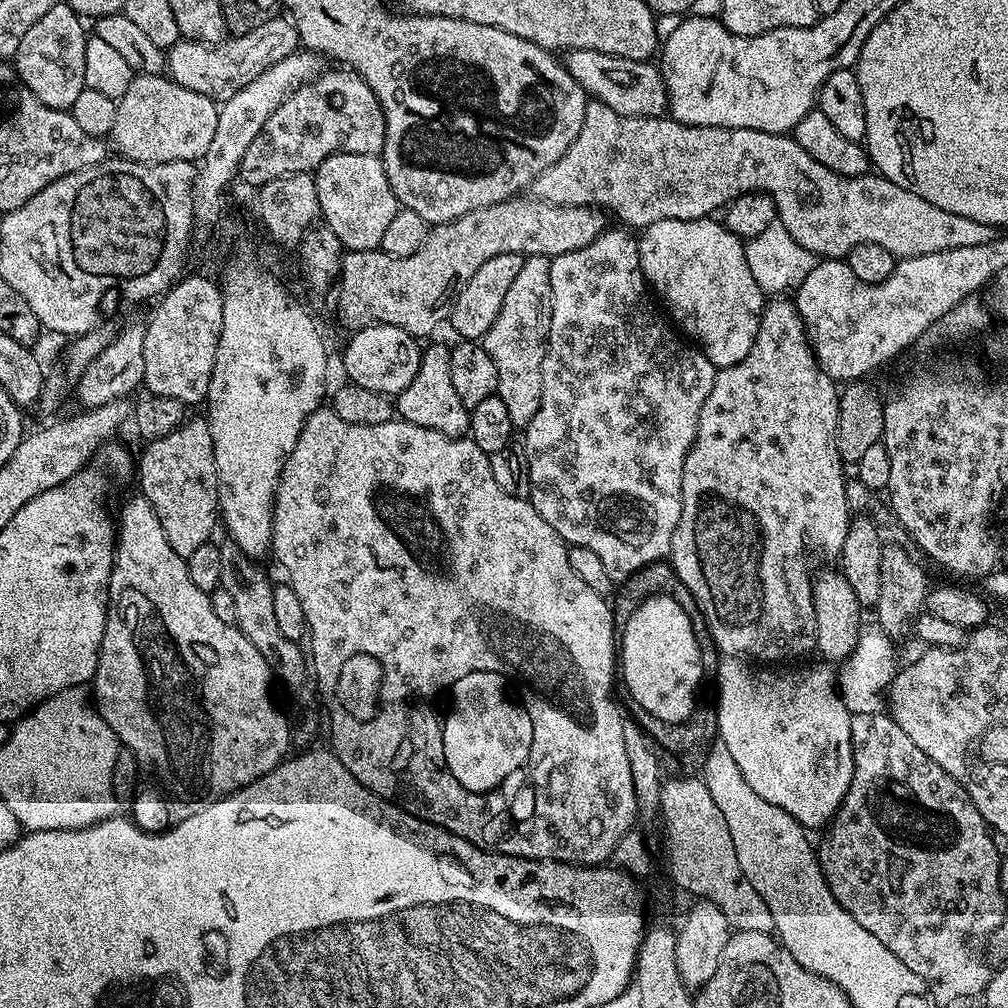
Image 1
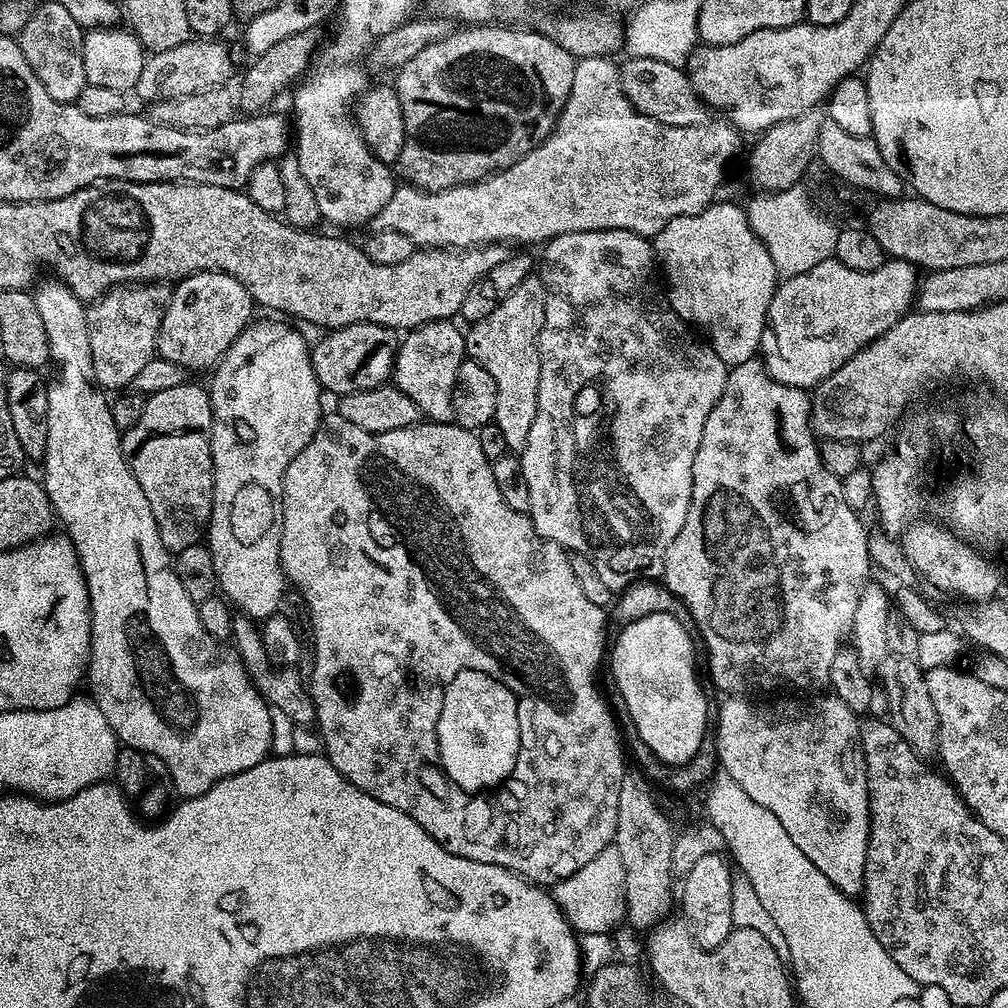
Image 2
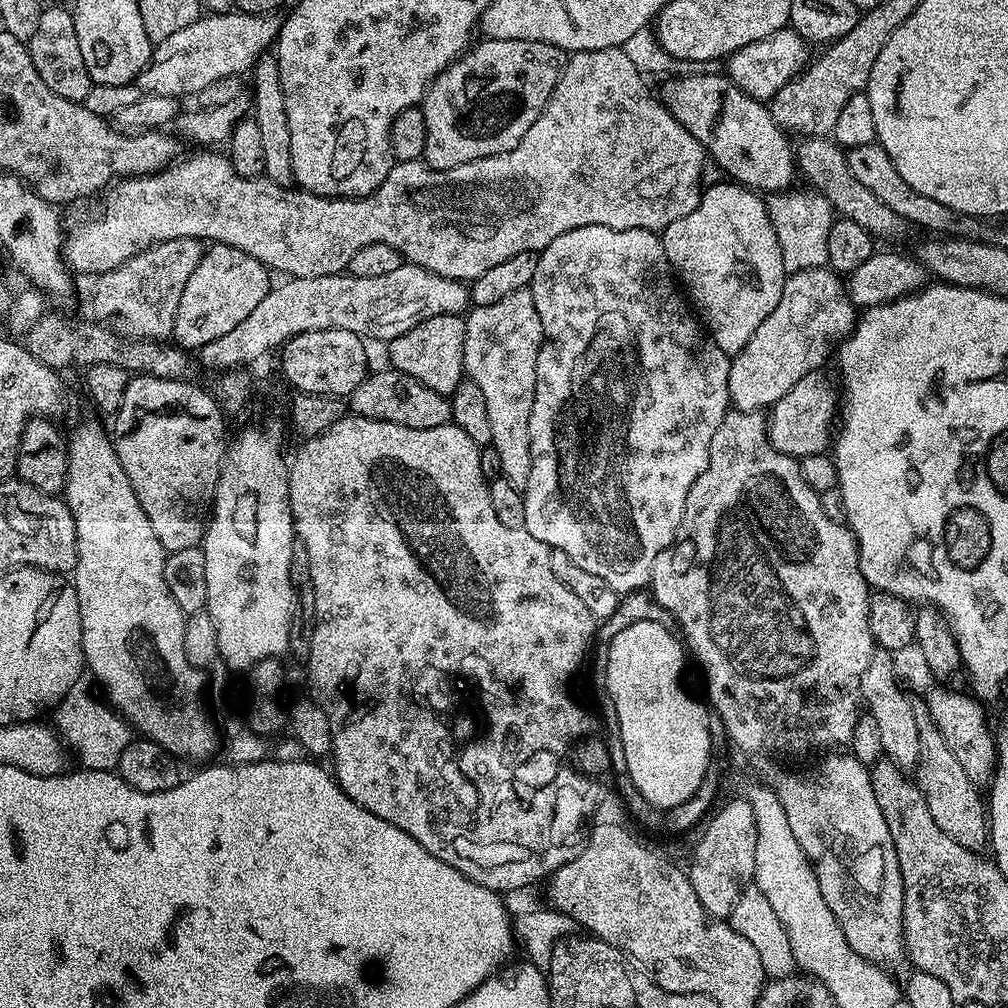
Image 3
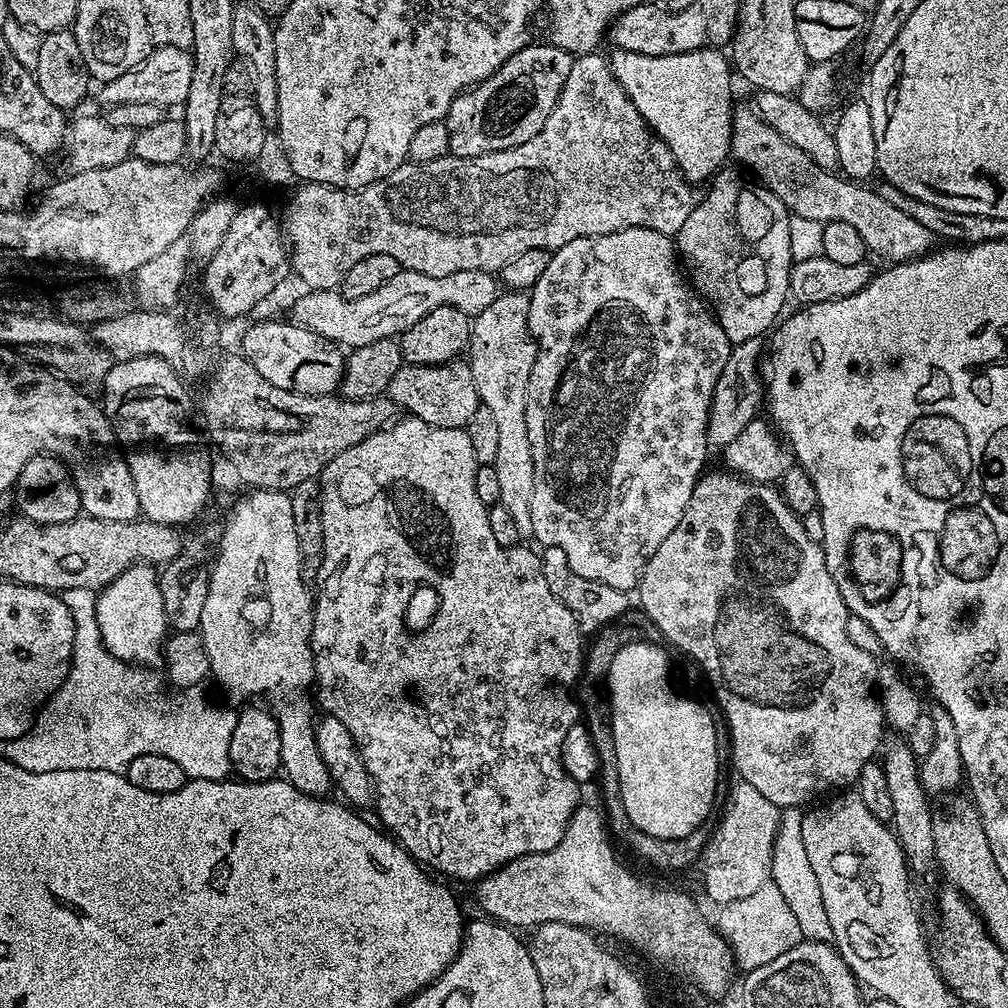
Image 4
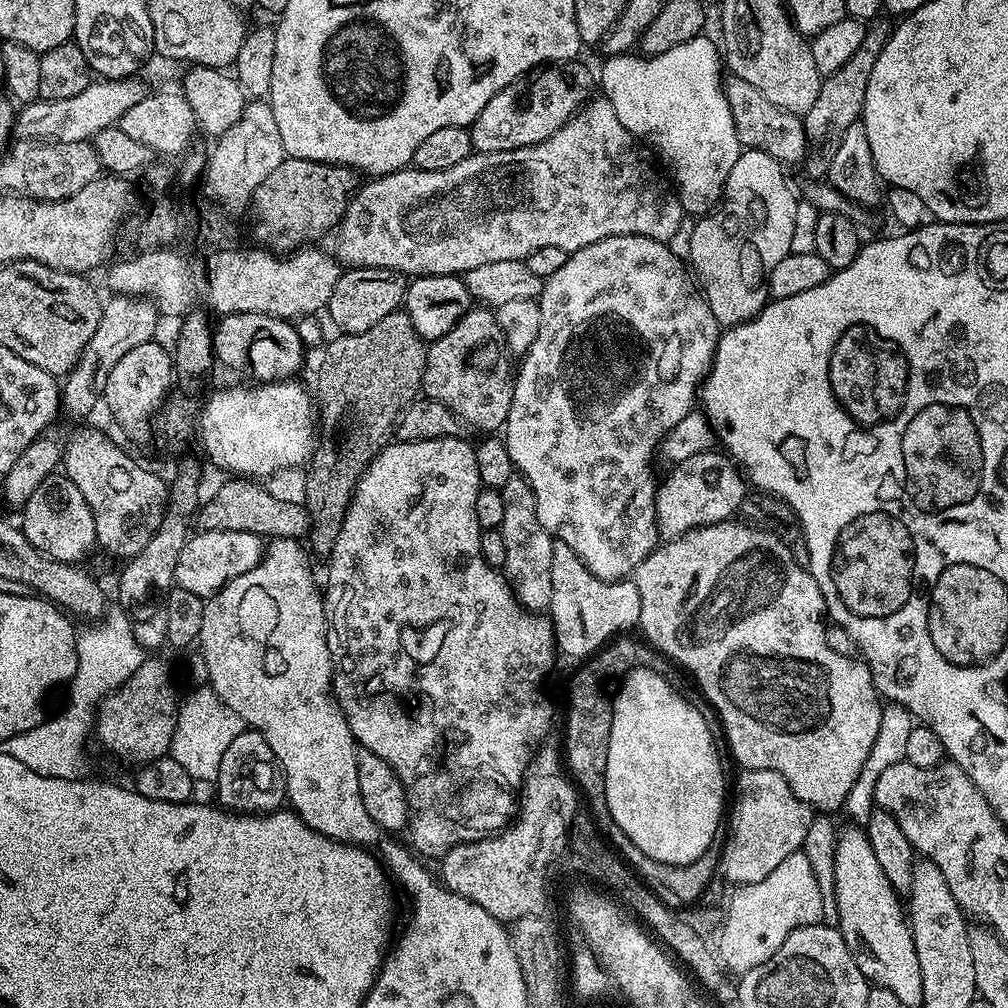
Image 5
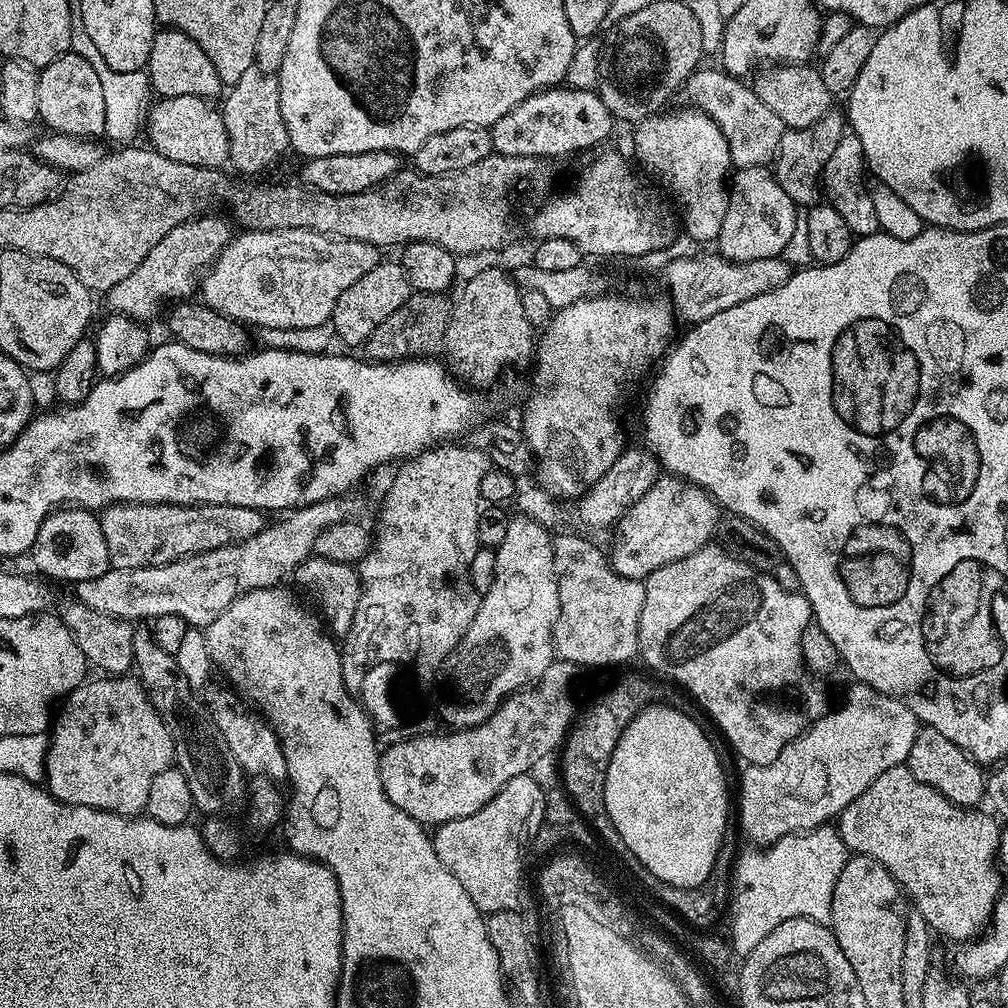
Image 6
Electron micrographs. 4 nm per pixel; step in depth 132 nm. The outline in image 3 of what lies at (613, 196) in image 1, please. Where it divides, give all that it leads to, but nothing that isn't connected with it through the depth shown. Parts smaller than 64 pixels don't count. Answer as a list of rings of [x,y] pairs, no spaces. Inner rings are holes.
[[[623,47],[573,52],[567,57],[564,73],[561,74],[560,81],[556,83],[552,97],[546,102],[538,122],[534,122],[534,126],[530,126],[530,130],[522,138],[522,142],[518,146],[514,146],[514,150],[503,152],[497,156],[478,158],[474,162],[466,162],[462,166],[454,166],[450,170],[432,168],[425,164],[423,159],[401,160],[393,163],[390,174],[386,174],[386,178],[382,182],[382,186],[378,186],[378,190],[374,190],[371,196],[358,196],[355,200],[316,196],[313,192],[305,192],[296,186],[283,188],[264,176],[243,176],[238,174],[238,170],[234,170],[227,155],[220,153],[219,156],[216,153],[219,151],[216,150],[200,150],[197,151],[200,152],[197,156],[186,157],[187,155],[185,155],[152,176],[130,176],[115,181],[103,193],[105,196],[104,201],[100,204],[100,209],[93,216],[78,221],[72,229],[67,229],[62,245],[64,262],[73,273],[81,272],[84,276],[95,278],[101,272],[109,272],[122,266],[122,262],[134,258],[134,254],[145,252],[153,244],[161,244],[174,238],[194,238],[201,242],[234,246],[238,250],[248,252],[254,258],[258,258],[265,268],[269,270],[277,268],[278,271],[285,272],[283,275],[288,278],[293,276],[322,278],[343,273],[347,269],[350,258],[354,258],[355,252],[362,250],[362,246],[370,246],[374,242],[386,242],[386,246],[394,246],[394,250],[403,254],[407,263],[417,264],[434,274],[445,276],[451,280],[471,282],[478,278],[478,274],[486,274],[486,270],[498,266],[498,262],[506,262],[506,258],[514,258],[514,254],[523,252],[539,254],[546,246],[550,246],[550,242],[554,238],[558,238],[558,234],[566,234],[566,230],[578,230],[578,226],[610,226],[618,230],[645,228],[659,233],[666,226],[670,226],[670,222],[678,222],[678,218],[686,218],[686,214],[690,214],[690,210],[694,210],[694,206],[698,206],[702,195],[700,175],[704,172],[706,153],[704,147],[698,142],[698,138],[694,138],[694,134],[690,134],[690,130],[686,130],[680,125],[657,97],[656,100],[652,97],[652,92],[644,80],[647,79],[634,66],[634,62],[630,62],[630,58],[626,58]]]

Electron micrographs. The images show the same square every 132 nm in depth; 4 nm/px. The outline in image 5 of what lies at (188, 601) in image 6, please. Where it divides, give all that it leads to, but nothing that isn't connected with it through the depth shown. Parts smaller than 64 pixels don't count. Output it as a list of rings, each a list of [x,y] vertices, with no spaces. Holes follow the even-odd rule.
[[[200,530],[189,535],[182,554],[178,554],[175,583],[190,594],[211,598],[225,588],[230,581],[254,570],[265,558],[265,537],[238,530]]]

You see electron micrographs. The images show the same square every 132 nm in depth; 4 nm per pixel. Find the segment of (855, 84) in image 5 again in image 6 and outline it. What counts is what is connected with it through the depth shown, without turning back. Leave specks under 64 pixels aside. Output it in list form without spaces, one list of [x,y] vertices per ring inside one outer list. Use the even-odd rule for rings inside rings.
[[[828,111],[825,116],[818,118],[818,122],[814,122],[814,126],[793,128],[784,133],[782,146],[774,161],[774,175],[778,186],[786,190],[793,205],[811,206],[821,199],[822,188],[817,181],[823,177],[826,162],[830,162],[830,154],[834,154],[838,142],[846,134],[845,113],[836,111]]]

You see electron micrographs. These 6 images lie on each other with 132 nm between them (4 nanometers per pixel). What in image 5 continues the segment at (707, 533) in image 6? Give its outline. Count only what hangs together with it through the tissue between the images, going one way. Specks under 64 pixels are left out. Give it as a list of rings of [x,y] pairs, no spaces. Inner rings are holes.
[[[720,450],[694,454],[694,458],[671,465],[670,471],[656,490],[656,531],[664,542],[695,528],[733,519],[750,492],[745,473],[731,456]]]

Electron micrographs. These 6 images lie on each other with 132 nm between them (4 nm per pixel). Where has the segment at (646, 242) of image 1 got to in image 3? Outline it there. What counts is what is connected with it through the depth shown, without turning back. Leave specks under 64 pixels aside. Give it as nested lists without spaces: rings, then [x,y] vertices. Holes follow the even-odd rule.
[[[735,182],[723,183],[712,184],[709,188],[707,185],[698,206],[694,206],[686,218],[678,218],[678,222],[670,222],[670,226],[663,228],[662,239],[668,266],[678,277],[691,307],[698,313],[712,341],[731,358],[741,352],[750,338],[754,338],[754,330],[758,330],[758,326],[766,322],[770,310],[778,306],[786,273],[782,247],[775,234],[767,203],[753,189]]]

